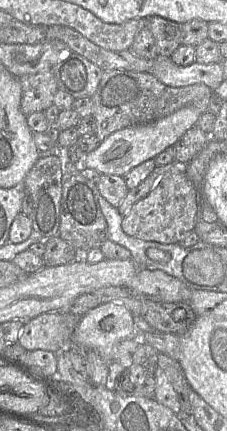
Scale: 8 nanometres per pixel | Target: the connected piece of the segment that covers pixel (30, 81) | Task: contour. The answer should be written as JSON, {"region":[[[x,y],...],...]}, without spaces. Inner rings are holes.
{"region":[[[52,70],[19,78],[22,87],[21,111],[25,115],[45,111],[53,105],[58,84]]]}

